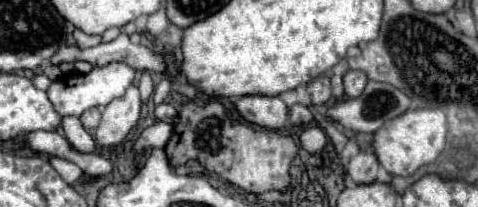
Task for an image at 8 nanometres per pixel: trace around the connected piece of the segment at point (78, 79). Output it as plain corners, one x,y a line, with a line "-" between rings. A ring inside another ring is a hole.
108,63
102,69
92,69
88,75
70,73
70,75
64,75
64,77
52,81
50,87
46,89
46,95
48,95
48,99
54,105
58,115
80,117
90,107
104,107
112,99
122,97
124,91
132,85
132,81
134,81
134,69
132,67
128,67
126,63

